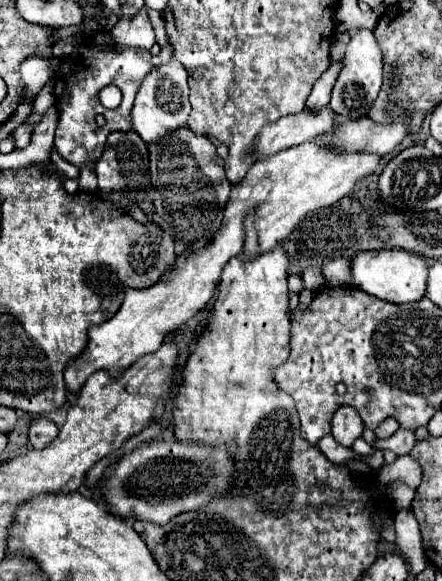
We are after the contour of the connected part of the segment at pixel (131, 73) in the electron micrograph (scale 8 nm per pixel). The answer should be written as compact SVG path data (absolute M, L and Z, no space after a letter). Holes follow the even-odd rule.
M83 42L79 46L79 52L73 52L61 58L61 64L53 76L55 108L59 112L59 124L55 130L55 148L67 162L71 162L77 168L83 168L83 166L93 168L93 164L97 164L97 160L101 158L109 132L133 130L133 124L131 124L133 100L137 96L137 88L143 84L145 76L153 70L151 58L153 58L151 50L143 50L143 48L117 50L115 44L107 48L99 48L93 42L91 44ZM109 84L117 86L123 92L121 104L113 110L101 106L99 102L99 92ZM97 114L103 114L107 118L105 128L99 128L95 124Z

